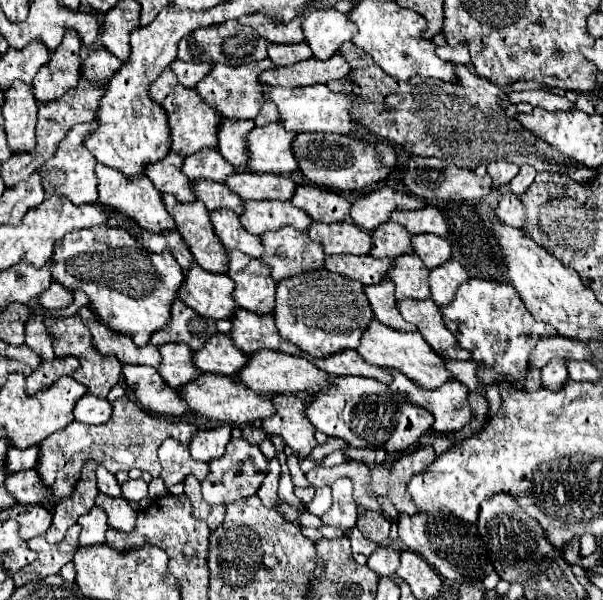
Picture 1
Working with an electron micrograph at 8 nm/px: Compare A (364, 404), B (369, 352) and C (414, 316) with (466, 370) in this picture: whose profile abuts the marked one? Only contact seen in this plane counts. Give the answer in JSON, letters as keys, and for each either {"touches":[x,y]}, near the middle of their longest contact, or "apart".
{"A":"apart","B":{"touches":[448,369]},"C":{"touches":[458,359]}}

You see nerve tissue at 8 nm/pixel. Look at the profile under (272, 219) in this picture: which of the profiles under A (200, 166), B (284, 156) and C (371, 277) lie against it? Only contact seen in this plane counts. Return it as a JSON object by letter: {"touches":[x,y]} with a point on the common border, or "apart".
{"A":"apart","B":"apart","C":"apart"}

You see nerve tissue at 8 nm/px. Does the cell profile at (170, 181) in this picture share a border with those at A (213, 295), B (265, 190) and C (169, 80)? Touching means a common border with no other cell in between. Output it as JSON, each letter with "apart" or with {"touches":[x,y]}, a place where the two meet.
{"A":"apart","B":"apart","C":{"touches":[176,153]}}

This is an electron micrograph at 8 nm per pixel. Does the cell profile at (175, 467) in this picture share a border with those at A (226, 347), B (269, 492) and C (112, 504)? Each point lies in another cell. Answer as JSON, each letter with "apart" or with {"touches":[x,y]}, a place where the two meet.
{"A":"apart","B":"apart","C":"apart"}

